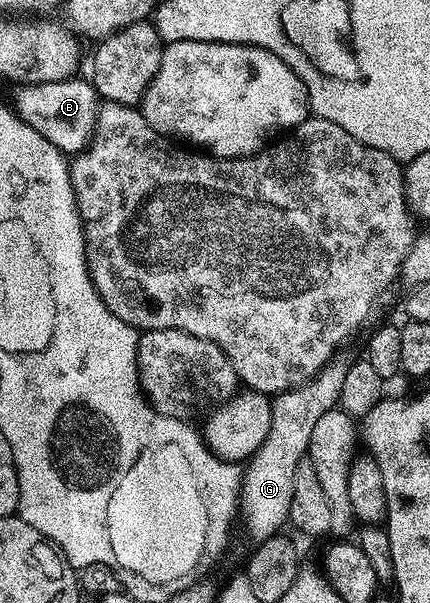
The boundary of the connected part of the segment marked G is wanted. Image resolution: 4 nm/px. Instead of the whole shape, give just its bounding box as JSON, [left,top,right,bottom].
[241,364,346,539]

